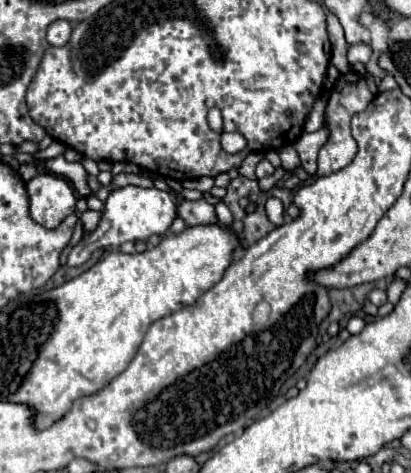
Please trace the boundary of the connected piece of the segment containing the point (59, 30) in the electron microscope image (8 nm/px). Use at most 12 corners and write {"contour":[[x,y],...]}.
{"contour":[[54,21],[48,27],[50,45],[66,45],[72,33],[68,21]]}

